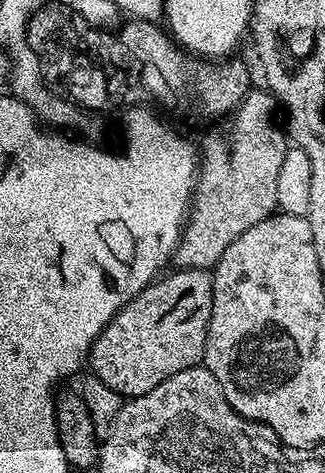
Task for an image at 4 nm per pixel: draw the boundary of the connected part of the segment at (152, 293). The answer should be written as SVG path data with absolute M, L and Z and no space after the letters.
M178 268L174 273L163 275L161 278L149 284L140 295L132 302L120 309L112 318L112 322L108 322L108 326L104 328L102 333L96 338L96 342L90 348L88 357L88 368L91 368L93 379L104 382L104 386L108 386L114 392L123 398L133 398L148 394L148 390L156 390L156 386L160 386L160 382L164 382L168 378L172 378L172 374L180 374L180 370L188 370L189 368L199 367L203 363L206 355L206 335L208 334L208 326L212 318L212 284L214 282L213 275L204 268Z

